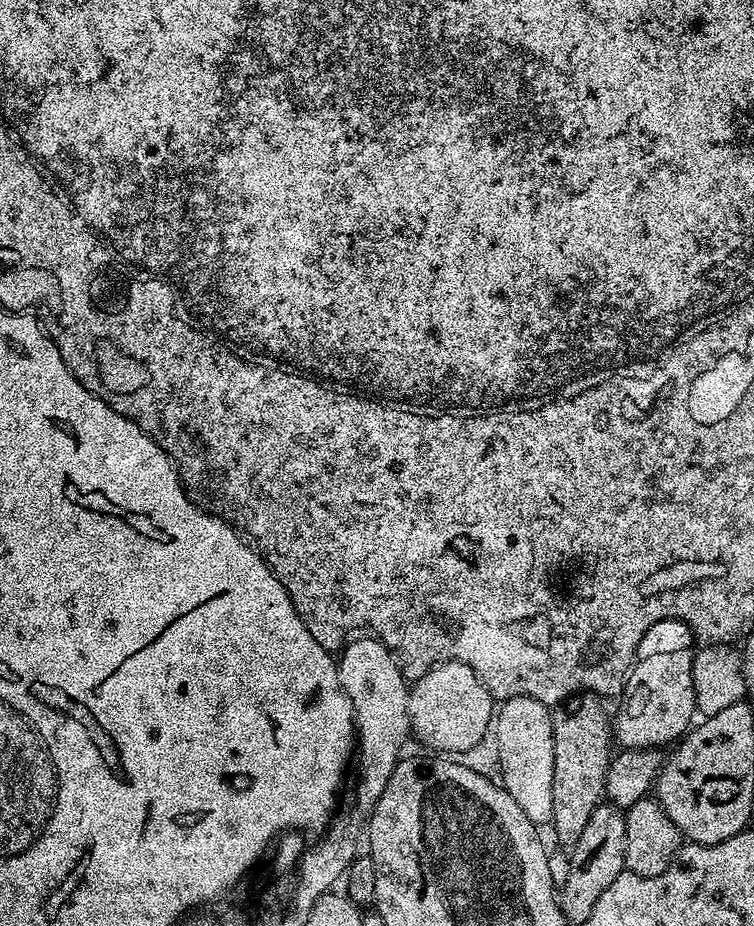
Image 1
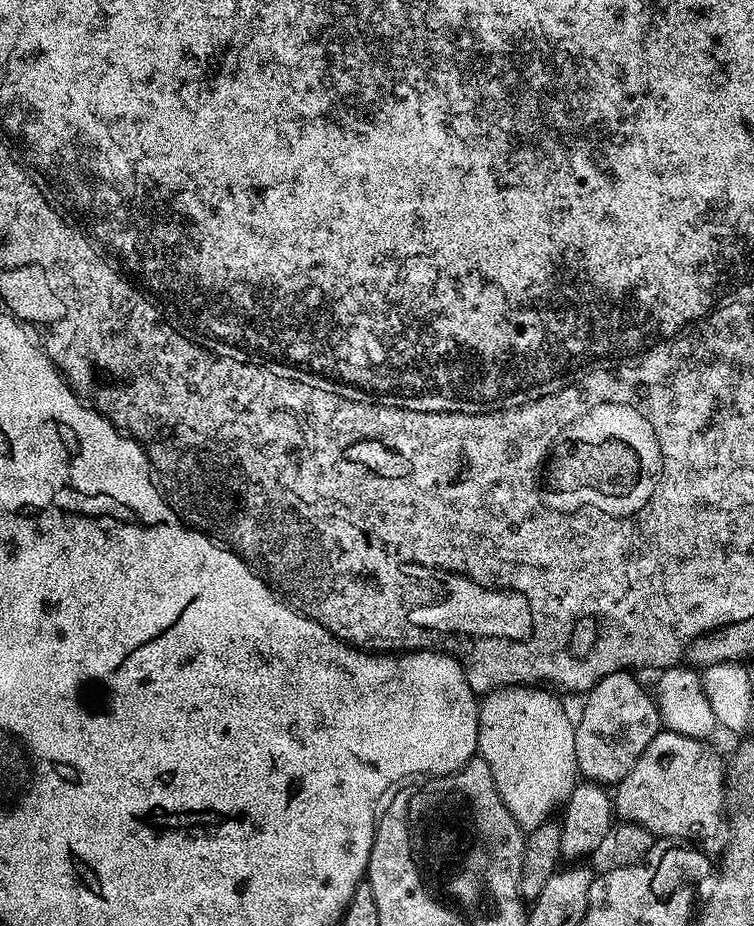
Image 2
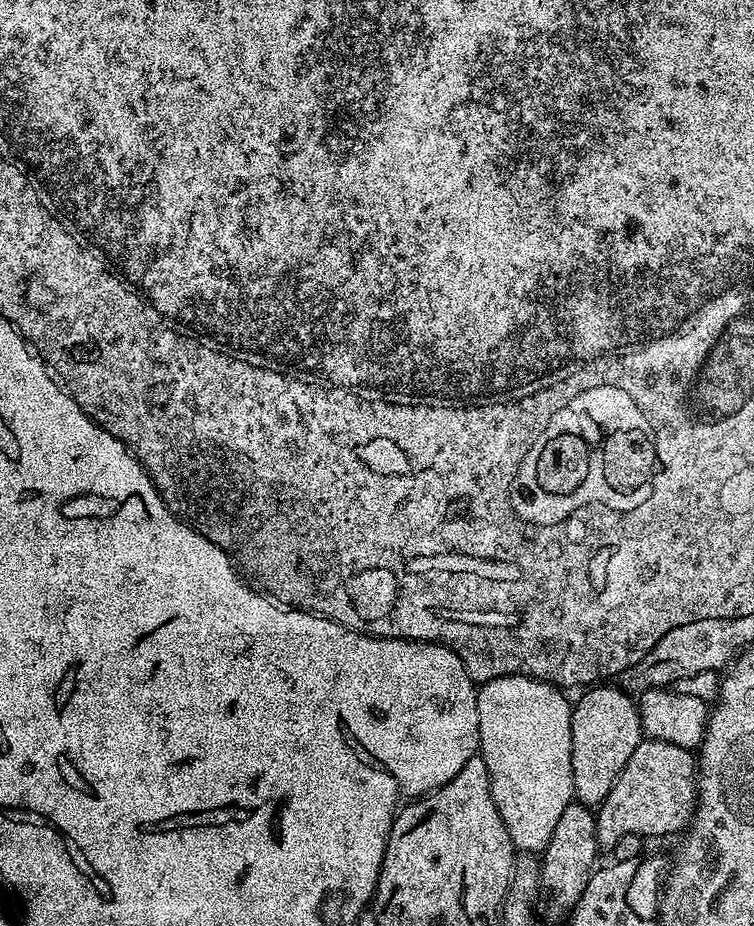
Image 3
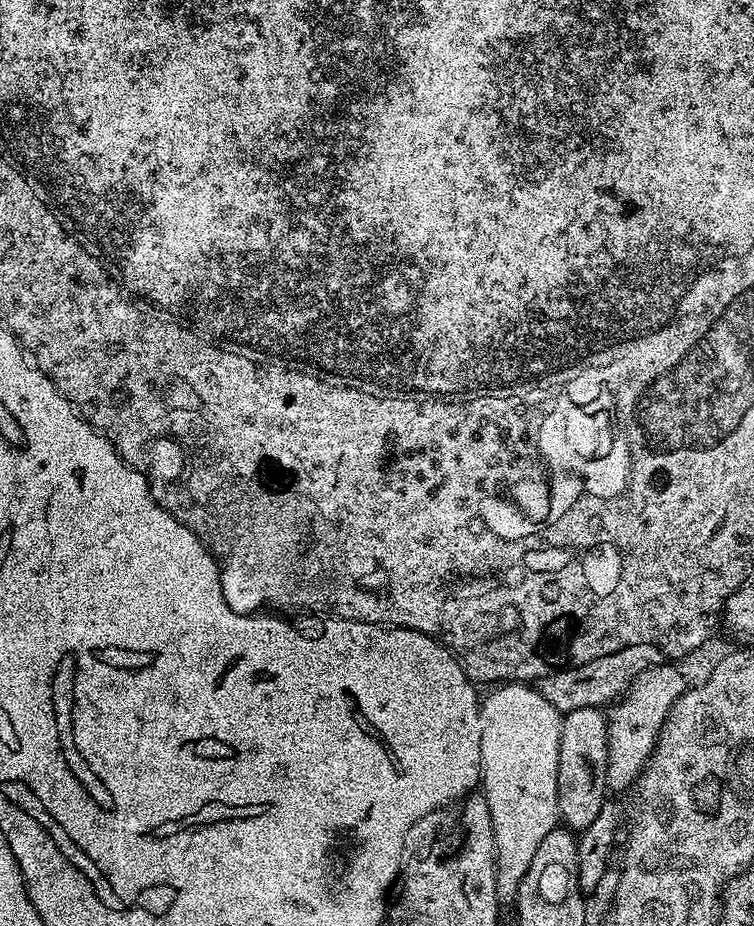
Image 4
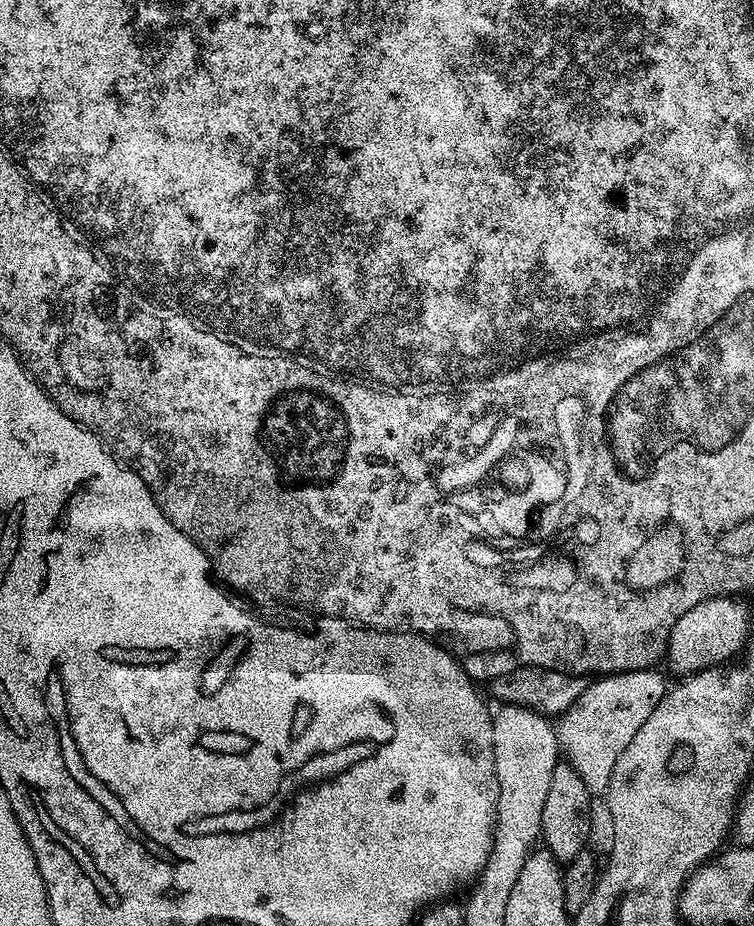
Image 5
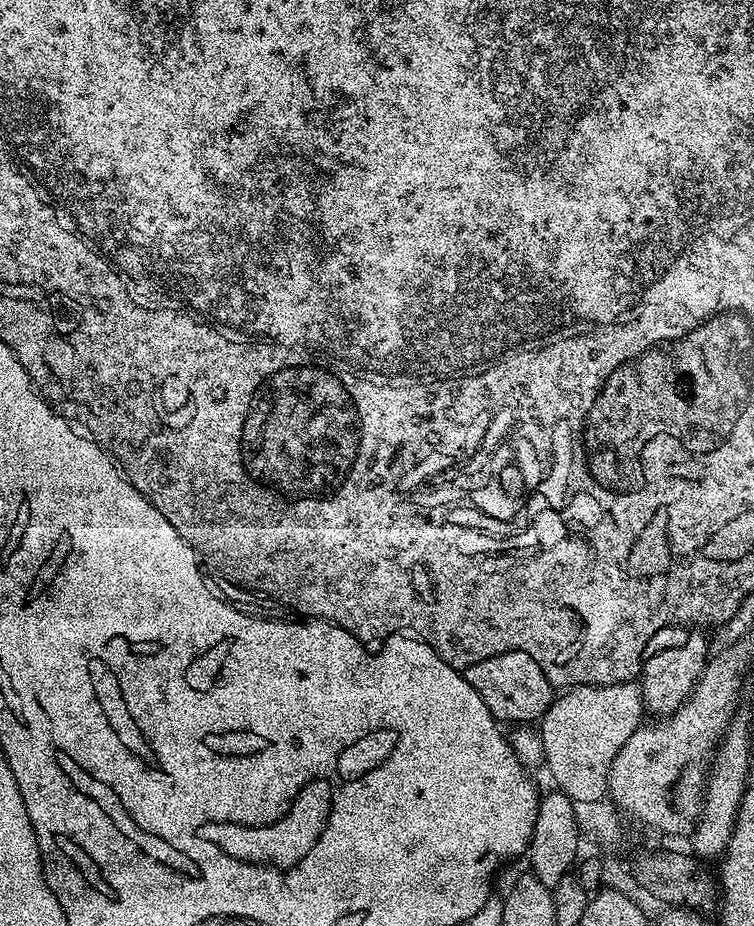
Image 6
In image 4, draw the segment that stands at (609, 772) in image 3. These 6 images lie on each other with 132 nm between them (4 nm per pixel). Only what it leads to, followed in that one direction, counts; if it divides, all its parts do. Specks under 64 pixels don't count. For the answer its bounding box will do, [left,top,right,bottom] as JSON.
[558,708,608,834]

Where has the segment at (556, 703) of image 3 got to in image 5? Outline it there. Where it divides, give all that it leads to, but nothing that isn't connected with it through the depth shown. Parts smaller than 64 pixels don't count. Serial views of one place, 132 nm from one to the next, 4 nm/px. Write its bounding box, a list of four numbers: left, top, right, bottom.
[492,706,558,835]

